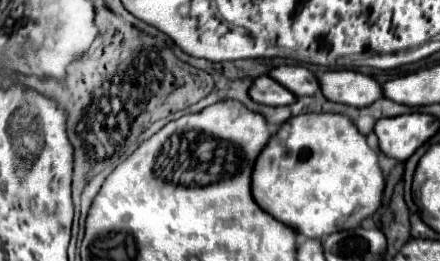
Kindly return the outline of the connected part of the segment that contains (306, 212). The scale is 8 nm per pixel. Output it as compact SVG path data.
M300 114L300 116L294 116L290 118L288 122L284 122L278 132L270 138L268 146L262 150L256 166L254 166L254 172L252 172L252 194L254 194L254 200L268 212L268 214L274 214L276 220L296 228L298 234L304 234L308 238L322 238L322 236L330 236L330 232L338 232L342 228L356 228L364 218L372 216L378 208L380 208L380 202L382 202L382 194L384 194L384 186L386 186L386 178L384 178L384 172L378 164L378 152L372 150L366 142L366 136L356 128L356 124L348 118L348 116L342 116L342 114Z

